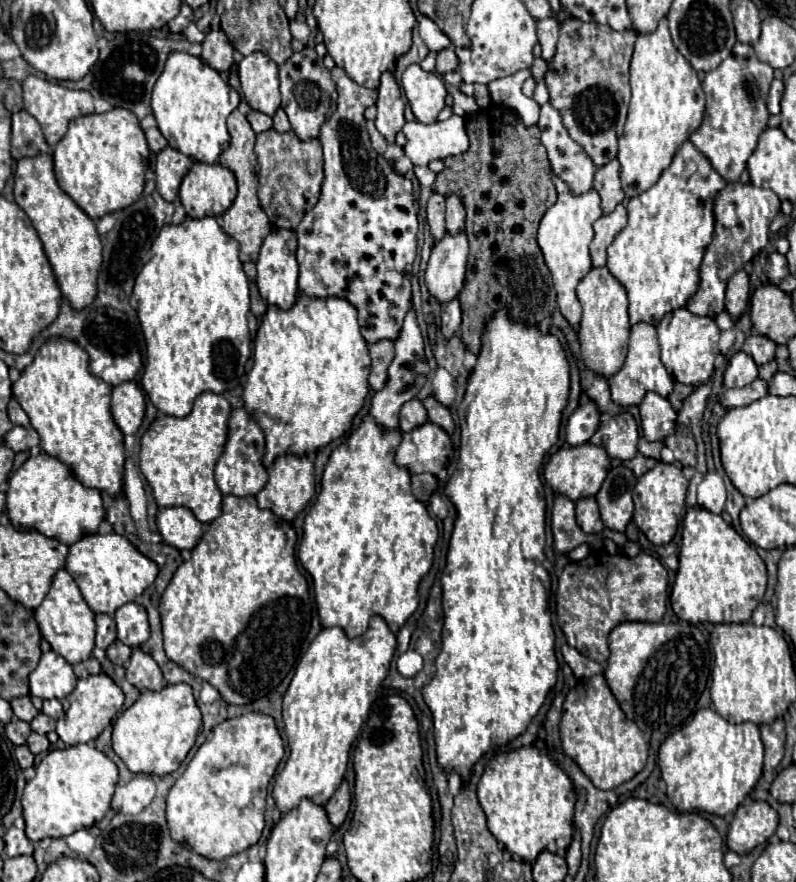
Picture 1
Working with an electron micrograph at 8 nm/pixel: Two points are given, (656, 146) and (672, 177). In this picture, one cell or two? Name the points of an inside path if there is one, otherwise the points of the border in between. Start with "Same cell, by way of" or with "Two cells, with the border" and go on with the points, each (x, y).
Two cells, with the border (638, 196), (657, 183), (663, 170), (671, 165), (675, 154), (681, 149), (681, 146), (689, 141)

